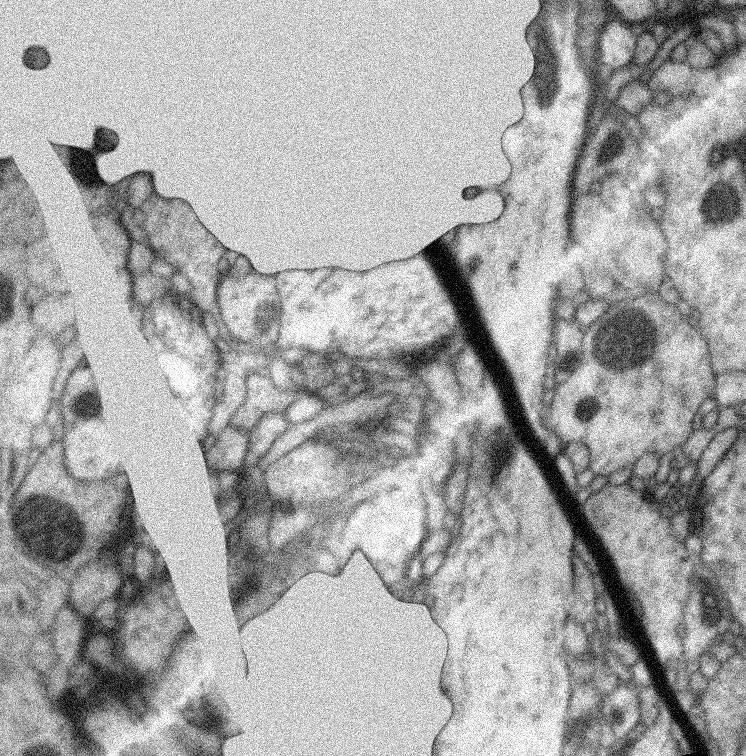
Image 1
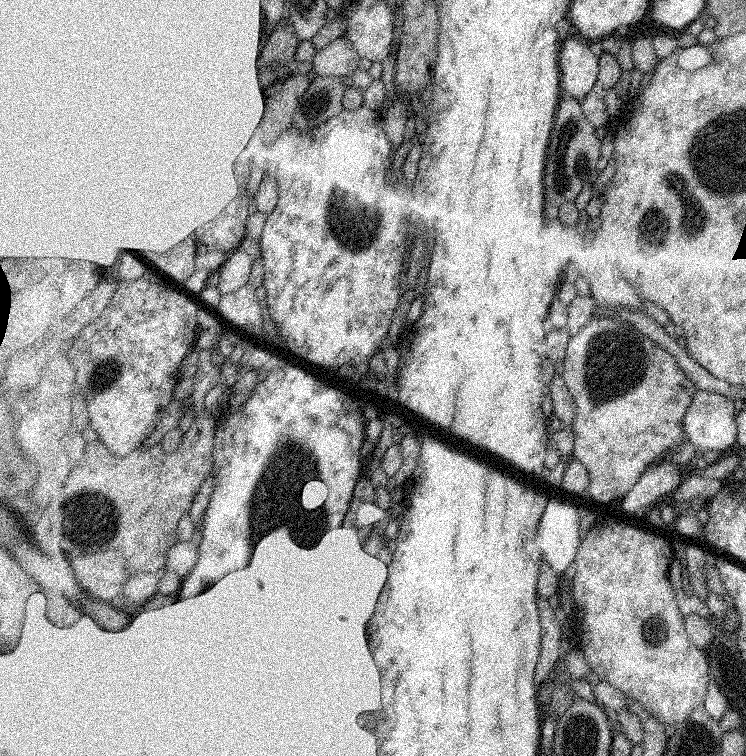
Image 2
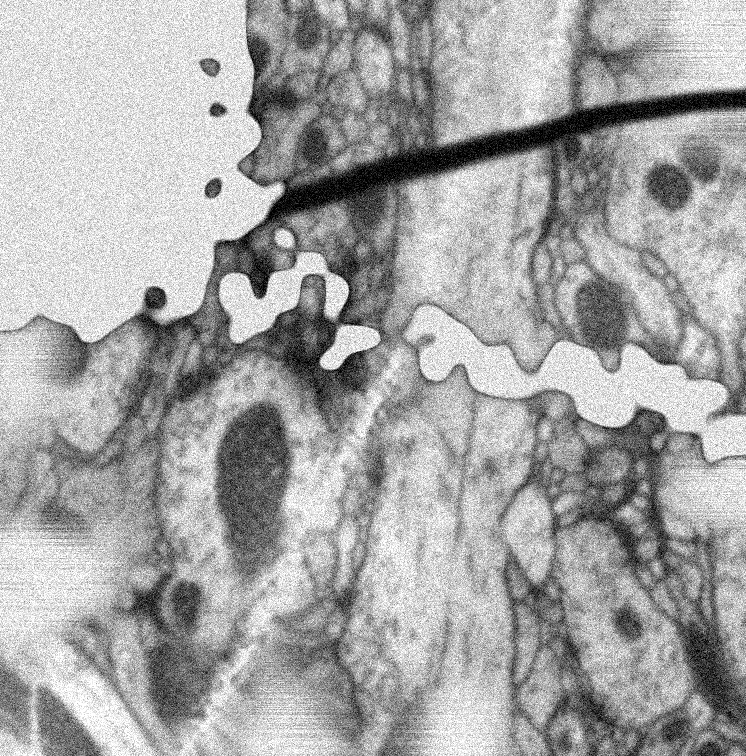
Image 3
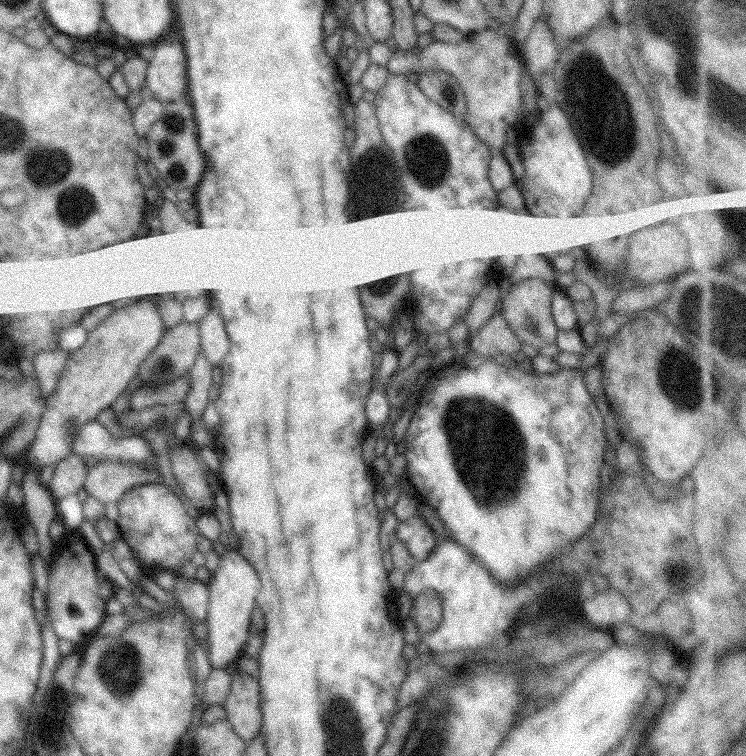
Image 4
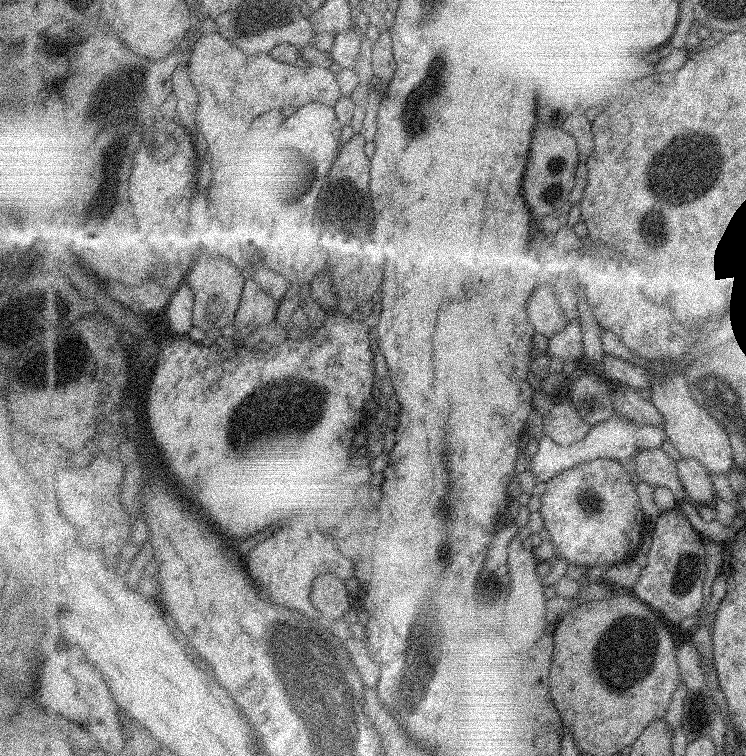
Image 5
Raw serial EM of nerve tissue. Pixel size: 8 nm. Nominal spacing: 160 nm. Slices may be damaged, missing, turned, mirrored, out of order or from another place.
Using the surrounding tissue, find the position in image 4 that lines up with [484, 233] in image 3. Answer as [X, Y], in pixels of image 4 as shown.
[263, 307]

